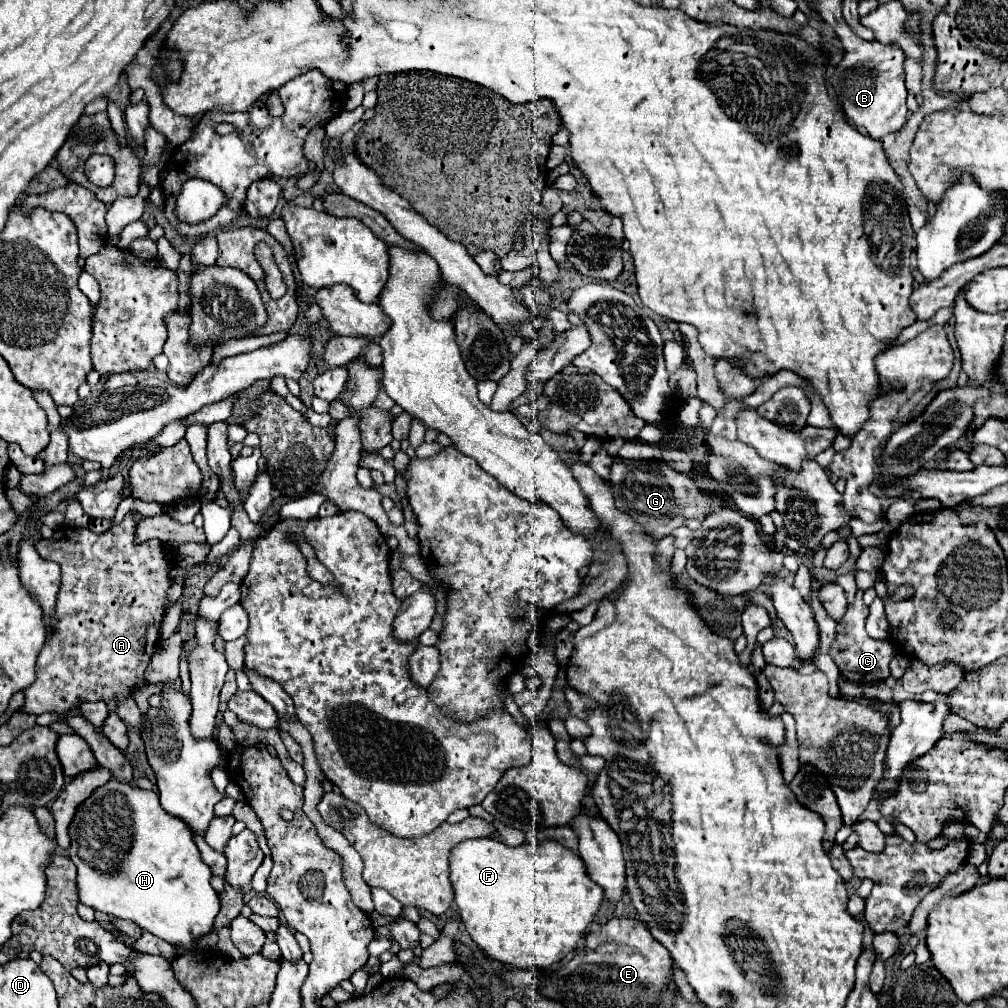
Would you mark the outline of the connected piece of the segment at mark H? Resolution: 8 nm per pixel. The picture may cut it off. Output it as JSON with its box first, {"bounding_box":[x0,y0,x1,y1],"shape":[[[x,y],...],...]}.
{"bounding_box":[69,780,221,954],"shape":[[[109,780],[79,806],[69,828],[69,836],[69,858],[77,866],[77,894],[81,904],[117,920],[135,922],[141,930],[173,944],[175,948],[185,948],[191,954],[205,954],[197,942],[213,932],[215,916],[221,910],[219,896],[209,882],[211,868],[201,860],[189,824],[167,814],[155,792],[141,790],[119,780]]]}

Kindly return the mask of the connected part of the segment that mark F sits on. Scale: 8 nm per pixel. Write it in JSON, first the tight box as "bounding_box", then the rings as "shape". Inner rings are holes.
{"bounding_box":[449,838,603,972],"shape":[[[493,838],[463,840],[451,850],[449,868],[453,902],[473,942],[489,958],[533,972],[547,970],[551,964],[561,962],[571,950],[575,950],[577,942],[583,938],[583,930],[593,922],[593,916],[603,902],[603,892],[587,876],[583,860],[553,840],[537,846],[523,844],[517,848]]]}

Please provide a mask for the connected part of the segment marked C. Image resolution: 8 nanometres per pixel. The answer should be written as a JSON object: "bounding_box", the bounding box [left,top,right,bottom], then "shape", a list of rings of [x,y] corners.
{"bounding_box":[829,590,893,684],"shape":[[[857,590],[855,600],[847,606],[847,612],[843,618],[837,622],[835,628],[835,642],[829,650],[833,662],[839,668],[839,674],[845,680],[857,682],[857,684],[873,684],[889,678],[889,662],[893,658],[893,644],[889,640],[873,640],[865,632],[865,618],[869,614],[869,608],[863,604],[863,592]]]}

